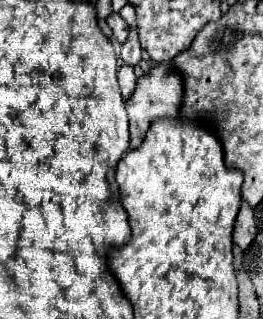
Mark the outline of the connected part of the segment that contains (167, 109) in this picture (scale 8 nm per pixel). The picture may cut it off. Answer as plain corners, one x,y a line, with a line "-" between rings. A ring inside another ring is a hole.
169,61
165,63
149,63
149,71
143,73
137,79
135,91
131,93
131,97
125,101
125,109
129,115
129,133
131,133
131,149
139,147
151,121
157,117
177,117
179,115
179,107
181,107
181,97
183,97
183,89
181,89
181,77
177,77
177,73
169,73

